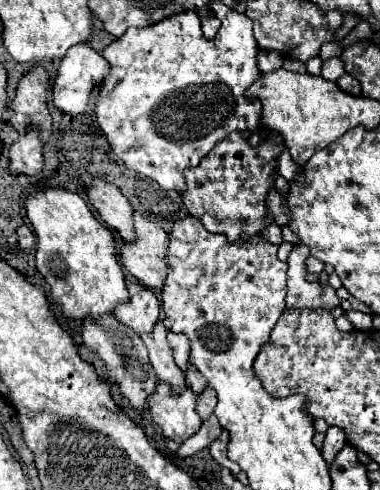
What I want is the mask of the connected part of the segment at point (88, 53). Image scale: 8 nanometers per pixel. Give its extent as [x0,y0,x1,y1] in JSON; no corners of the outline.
[52,44,110,116]

